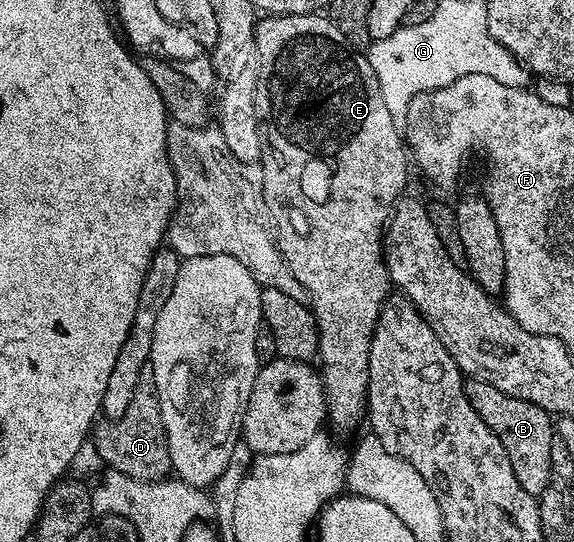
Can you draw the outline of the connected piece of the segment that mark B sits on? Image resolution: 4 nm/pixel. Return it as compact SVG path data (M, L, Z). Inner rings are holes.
M467 377L465 387L468 403L503 444L520 486L526 492L540 496L544 488L548 488L552 476L552 440L556 433L551 415L528 400L500 392L500 388L488 384L482 378Z

